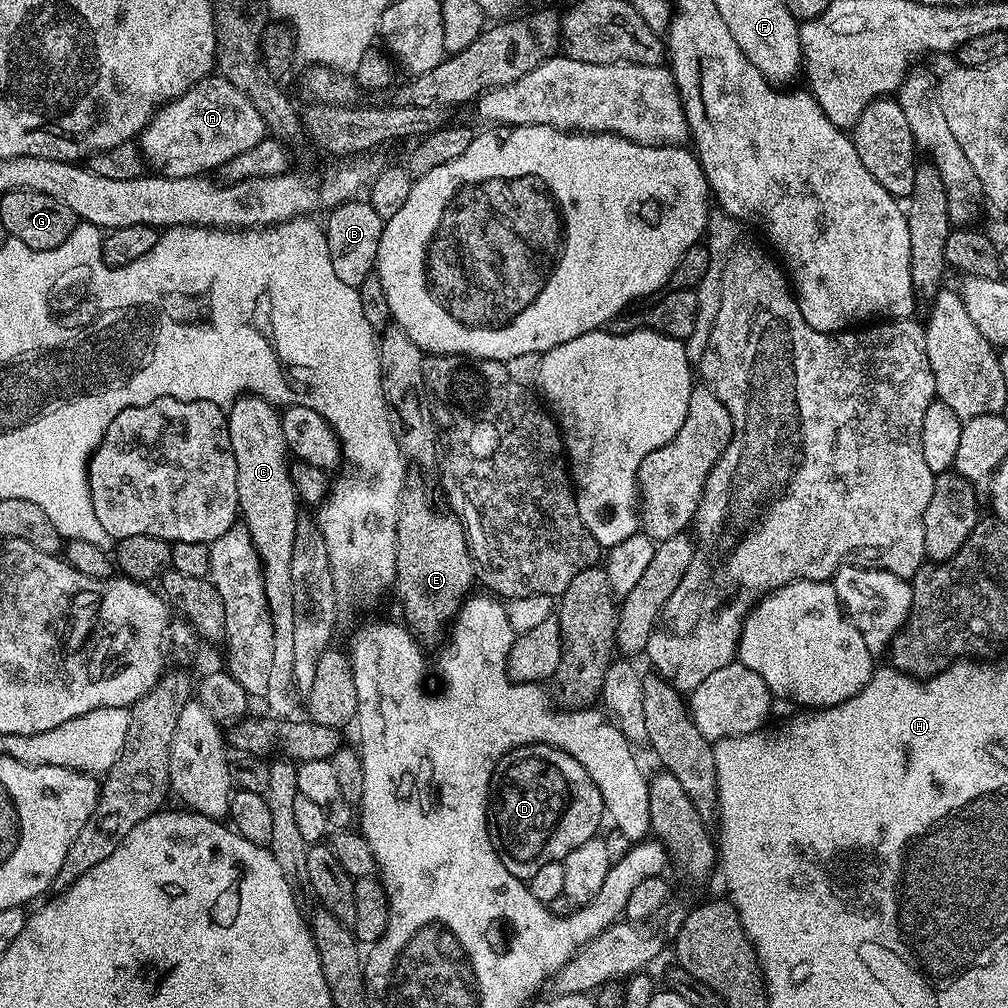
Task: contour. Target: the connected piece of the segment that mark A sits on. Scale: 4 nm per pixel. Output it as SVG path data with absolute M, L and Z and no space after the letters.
M209 74L176 100L161 104L138 137L145 161L157 173L170 178L186 178L218 170L230 158L246 154L266 138L262 114L254 110L250 98L219 74Z

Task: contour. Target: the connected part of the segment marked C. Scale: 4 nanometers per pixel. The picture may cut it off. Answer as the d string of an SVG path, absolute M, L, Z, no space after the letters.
M245 394L236 397L227 409L228 433L230 446L234 450L234 466L238 470L238 502L239 515L242 517L243 527L247 528L250 538L260 555L260 563L264 570L264 593L268 603L268 613L274 626L274 659L270 662L270 678L266 685L263 699L268 700L267 711L276 718L292 718L297 715L296 707L301 707L302 694L294 682L294 594L290 582L290 558L294 554L296 541L296 504L298 497L292 479L288 474L290 467L290 453L286 446L286 434L282 434L281 413L277 405L261 396Z

